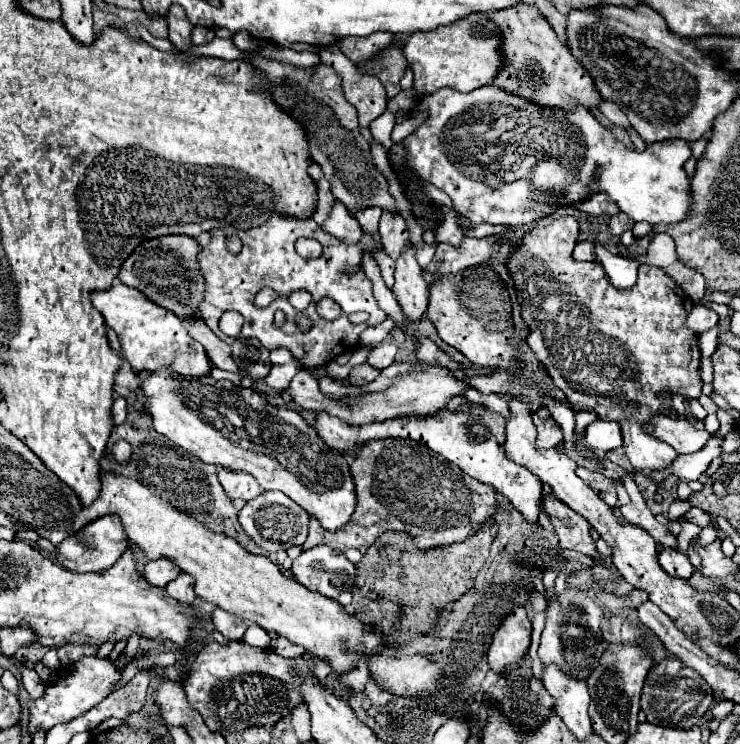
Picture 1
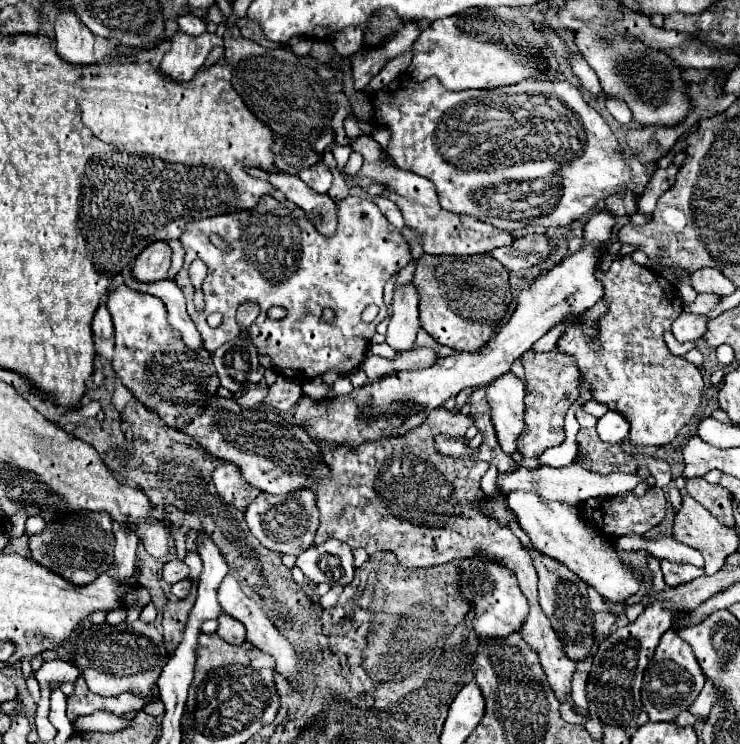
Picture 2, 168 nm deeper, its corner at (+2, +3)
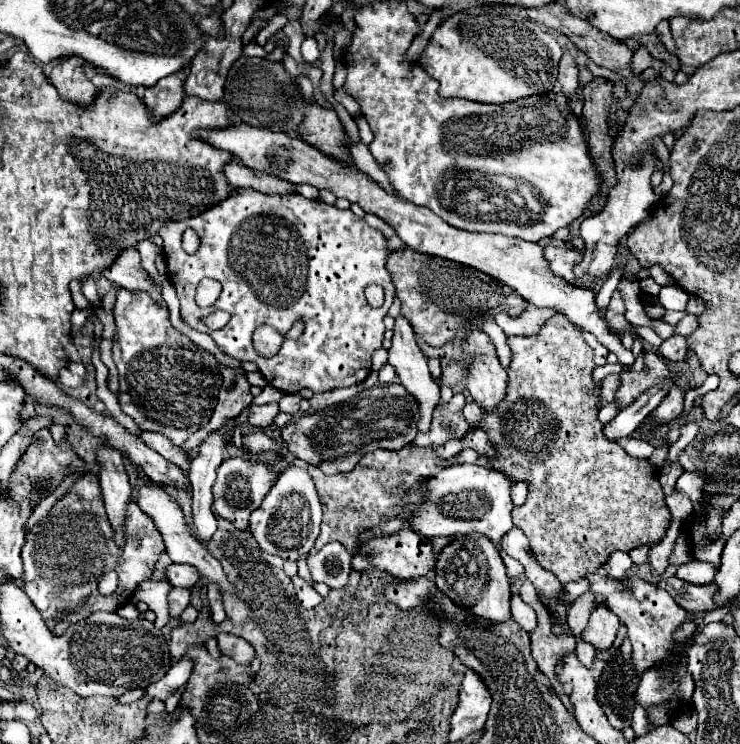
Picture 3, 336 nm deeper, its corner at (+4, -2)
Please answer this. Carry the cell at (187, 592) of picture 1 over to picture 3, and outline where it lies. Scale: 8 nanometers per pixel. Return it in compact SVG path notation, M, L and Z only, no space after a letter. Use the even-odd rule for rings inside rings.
M174 587L170 593L168 593L168 605L170 605L170 617L172 619L178 619L182 615L182 611L188 607L190 603L190 591L188 589L180 589L180 587Z

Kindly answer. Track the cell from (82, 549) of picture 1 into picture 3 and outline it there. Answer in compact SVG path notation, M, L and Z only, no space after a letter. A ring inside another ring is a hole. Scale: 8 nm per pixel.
M88 471L76 479L48 515L30 529L22 547L24 593L30 597L32 605L54 635L64 633L70 623L84 619L94 611L116 611L120 605L130 601L142 581L152 577L154 563L160 553L164 553L162 537L136 503L129 503L127 510L124 547L118 547L114 543L114 531L104 505L98 497L98 477ZM106 571L118 573L118 589L108 597L100 595L96 589ZM60 613L60 621L54 621Z

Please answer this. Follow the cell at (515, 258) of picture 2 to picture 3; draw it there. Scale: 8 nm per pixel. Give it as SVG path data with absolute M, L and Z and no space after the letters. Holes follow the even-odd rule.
M544 247L544 253L548 257L548 263L552 267L552 271L560 277L564 277L568 283L576 285L580 283L580 279L572 273L572 267L578 265L578 261L582 259L580 257L580 251L574 251L574 249L568 249L568 247Z

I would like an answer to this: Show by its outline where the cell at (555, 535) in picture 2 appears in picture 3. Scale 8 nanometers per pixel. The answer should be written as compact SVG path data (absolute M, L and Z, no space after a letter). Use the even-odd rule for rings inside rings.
M600 567L596 569L596 573L590 573L586 577L590 581L590 589L596 595L602 595L606 599L608 609L612 609L628 627L628 637L632 643L632 669L636 673L636 677L640 677L644 671L658 667L658 665L674 665L676 669L676 677L674 681L678 683L678 689L667 702L663 702L658 707L648 707L648 721L652 727L658 725L671 724L671 720L676 718L684 706L692 706L692 695L694 693L694 679L692 675L686 671L686 653L676 653L674 649L674 631L682 625L688 623L692 619L692 613L680 609L676 605L676 601L660 587L646 583L638 577L630 577L626 581L614 581L606 577L606 571ZM626 585L630 585L630 591L626 589ZM670 701L683 701L676 702L673 706L667 706Z

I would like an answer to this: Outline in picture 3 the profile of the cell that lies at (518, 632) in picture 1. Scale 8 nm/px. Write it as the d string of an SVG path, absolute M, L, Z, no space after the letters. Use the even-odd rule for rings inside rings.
M468 533L468 535L456 535L438 555L436 561L436 585L456 601L456 605L470 609L478 617L490 619L490 621L508 621L510 615L510 579L506 575L504 561L494 547L494 543L480 535L480 533Z

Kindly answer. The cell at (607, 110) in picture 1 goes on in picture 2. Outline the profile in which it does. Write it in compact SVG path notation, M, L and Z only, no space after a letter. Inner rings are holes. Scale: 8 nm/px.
M570 52L568 62L570 62L570 68L572 68L574 76L580 80L580 86L584 90L588 90L592 96L602 96L602 84L598 80L596 72L584 60L584 56L580 52Z

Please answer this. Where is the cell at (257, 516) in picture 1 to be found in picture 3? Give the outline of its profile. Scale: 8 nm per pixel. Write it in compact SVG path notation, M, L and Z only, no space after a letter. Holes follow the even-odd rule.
M292 465L284 473L280 473L278 481L270 489L262 505L252 513L250 531L262 551L278 555L282 559L298 561L298 557L306 555L312 549L320 533L320 523L322 523L322 507L316 495L314 481L308 471Z

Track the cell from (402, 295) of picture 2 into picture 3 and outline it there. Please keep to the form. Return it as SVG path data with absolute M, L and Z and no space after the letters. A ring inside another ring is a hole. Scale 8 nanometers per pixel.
M398 317L398 319L396 319L394 337L392 337L392 347L390 347L390 351L388 351L388 363L396 369L398 379L400 379L400 383L406 387L406 391L412 393L412 397L416 397L416 401L418 401L418 413L420 413L418 431L422 431L422 433L430 431L432 411L434 411L434 407L436 407L438 401L440 401L440 387L438 387L438 383L430 377L430 371L428 371L428 365L426 365L426 357L422 355L420 347L416 345L414 331L412 331L412 327L408 325L408 319L404 319L404 317Z

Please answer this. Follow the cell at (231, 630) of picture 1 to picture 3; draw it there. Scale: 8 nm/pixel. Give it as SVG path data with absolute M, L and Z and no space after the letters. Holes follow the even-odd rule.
M228 633L218 635L218 647L220 647L222 653L232 657L240 665L252 663L252 659L256 655L254 649L248 645L248 641L244 641L244 639L236 637L236 635L228 635Z

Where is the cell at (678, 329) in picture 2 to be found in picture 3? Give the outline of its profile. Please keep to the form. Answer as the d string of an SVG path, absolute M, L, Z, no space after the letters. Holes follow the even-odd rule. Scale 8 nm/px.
M672 335L672 337L668 337L668 339L662 341L662 345L660 345L660 349L658 349L658 355L660 355L662 359L666 359L666 361L674 361L674 363L676 363L676 361L682 361L682 359L684 359L686 349L688 349L686 337L682 337L682 335Z

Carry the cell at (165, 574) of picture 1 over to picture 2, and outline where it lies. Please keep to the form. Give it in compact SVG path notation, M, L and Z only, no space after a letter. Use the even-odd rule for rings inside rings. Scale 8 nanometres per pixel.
M170 560L170 562L164 564L162 578L164 578L168 584L176 584L176 582L188 578L188 566L186 566L182 560Z

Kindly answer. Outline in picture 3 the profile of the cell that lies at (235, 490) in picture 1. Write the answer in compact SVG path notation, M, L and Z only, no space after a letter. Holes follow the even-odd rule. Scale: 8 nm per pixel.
M242 455L242 457L230 457L230 459L222 461L220 467L216 469L216 485L212 487L214 511L222 519L236 525L236 529L248 531L248 517L254 509L260 507L260 503L272 489L274 477L276 477L276 471L270 465L266 465L264 461L252 459L252 457Z

